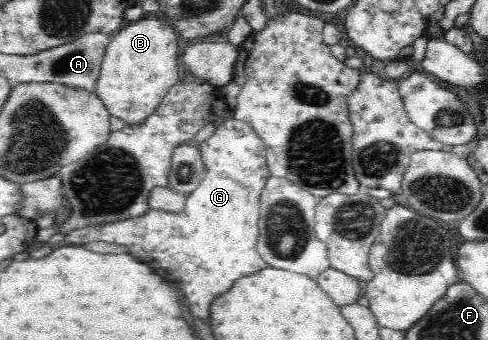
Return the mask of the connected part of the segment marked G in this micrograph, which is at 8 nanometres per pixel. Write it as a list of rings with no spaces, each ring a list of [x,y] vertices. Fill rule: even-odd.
[[[232,116],[218,123],[217,130],[207,140],[201,141],[196,146],[206,171],[201,182],[186,195],[184,207],[180,211],[167,212],[149,207],[140,215],[93,225],[93,232],[95,232],[95,239],[99,238],[105,242],[115,242],[125,246],[129,256],[144,263],[153,271],[159,268],[159,272],[161,270],[169,270],[169,274],[175,272],[175,278],[183,280],[183,288],[185,288],[185,296],[189,300],[187,304],[191,312],[195,317],[206,322],[206,318],[209,317],[209,311],[207,311],[209,302],[219,293],[229,290],[233,284],[231,280],[237,279],[237,276],[243,278],[259,270],[261,266],[265,266],[256,249],[256,238],[258,237],[260,196],[269,176],[269,170],[265,166],[262,140],[246,122],[234,119]],[[201,290],[207,292],[207,302],[197,302],[203,298]]]

